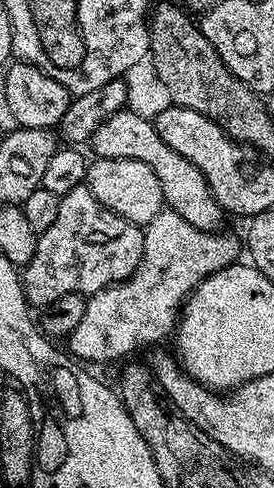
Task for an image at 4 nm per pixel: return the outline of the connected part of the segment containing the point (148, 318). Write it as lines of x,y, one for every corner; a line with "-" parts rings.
163,209
161,213
155,217
151,222
146,223
145,229
143,230
143,255
139,261
139,267
132,272
124,282
115,282
112,286
107,286
101,292
90,295
87,298
87,307
85,308
85,317
81,319
77,324
77,328
73,328
71,337
66,339
65,346
68,346
77,357
83,362
115,362
118,358
120,360
126,359
128,356
126,354
131,354
134,352
138,346
148,346
159,344
163,337
170,335
174,331
180,317
181,317
181,307
185,299
197,289
200,284
213,272
217,272
221,268
232,265
236,261
235,258
241,254
241,242
234,238
231,234
223,234
224,232
212,232
209,230
195,230
193,224
189,224
185,220
181,220
181,216
177,216
177,212
172,210

